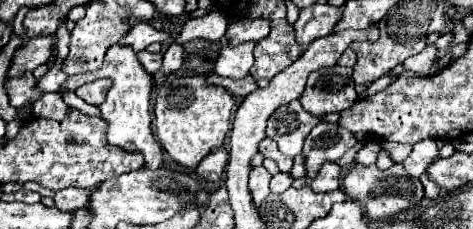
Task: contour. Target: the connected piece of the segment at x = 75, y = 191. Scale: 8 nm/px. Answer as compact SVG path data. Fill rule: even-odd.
M62 188L54 194L54 202L62 212L76 212L80 208L86 208L90 192L90 188Z

